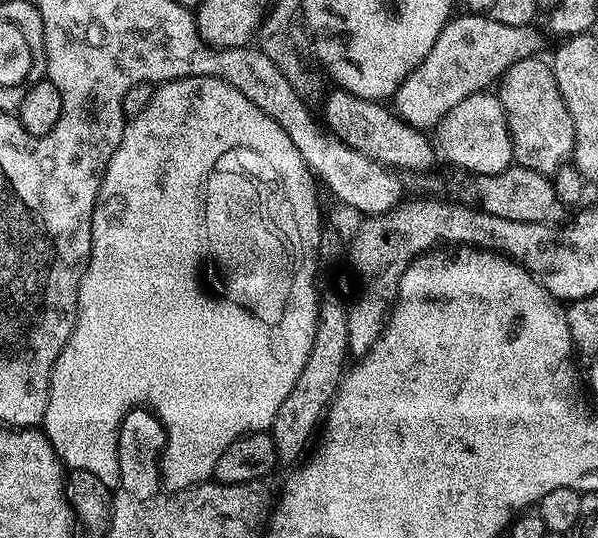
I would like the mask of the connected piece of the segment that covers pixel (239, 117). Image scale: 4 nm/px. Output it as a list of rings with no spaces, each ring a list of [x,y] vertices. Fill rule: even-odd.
[[[192,76],[191,78],[179,78],[173,82],[161,82],[153,89],[150,104],[146,104],[146,108],[142,108],[142,112],[138,112],[138,116],[127,119],[122,132],[122,140],[118,144],[114,156],[110,156],[110,164],[105,168],[100,179],[100,191],[98,192],[98,200],[94,204],[94,216],[92,217],[92,251],[90,252],[88,267],[78,288],[78,312],[76,313],[74,332],[52,369],[50,392],[48,393],[42,429],[45,436],[50,440],[54,452],[68,470],[94,472],[94,476],[98,476],[98,480],[102,480],[102,484],[113,488],[119,487],[120,473],[116,466],[116,422],[120,422],[120,414],[124,414],[124,410],[128,410],[128,406],[132,406],[132,402],[152,402],[152,406],[156,406],[156,410],[160,410],[160,414],[164,414],[164,422],[168,422],[168,434],[172,434],[172,439],[168,442],[168,458],[164,458],[164,466],[160,470],[160,476],[163,485],[172,492],[188,490],[192,486],[199,486],[201,482],[209,481],[215,475],[218,456],[222,456],[222,452],[226,452],[226,448],[230,448],[230,444],[234,444],[234,440],[238,440],[244,434],[271,431],[274,416],[278,416],[278,408],[282,408],[282,400],[286,400],[286,396],[290,396],[290,392],[294,392],[294,384],[298,384],[298,376],[302,376],[302,368],[306,368],[306,360],[310,356],[310,348],[314,344],[314,336],[316,335],[318,291],[315,288],[315,278],[318,271],[317,254],[320,238],[317,189],[314,174],[306,164],[306,160],[302,160],[302,152],[298,152],[298,148],[294,148],[294,140],[290,140],[288,133],[277,122],[270,120],[270,116],[266,116],[266,112],[262,112],[257,106],[250,104],[250,100],[246,100],[246,96],[242,96],[242,92],[238,92],[238,88],[230,88],[230,84],[226,84],[217,78]]]

